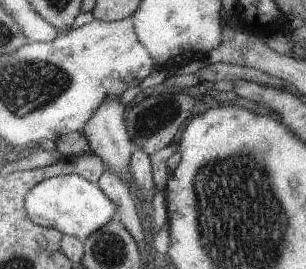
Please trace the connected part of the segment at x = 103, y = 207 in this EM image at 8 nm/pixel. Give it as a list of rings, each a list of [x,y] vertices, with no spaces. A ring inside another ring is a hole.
[[[57,175],[42,180],[25,196],[27,216],[36,224],[45,228],[58,230],[63,235],[71,235],[79,240],[101,229],[115,217],[117,207],[96,183],[80,176]]]

